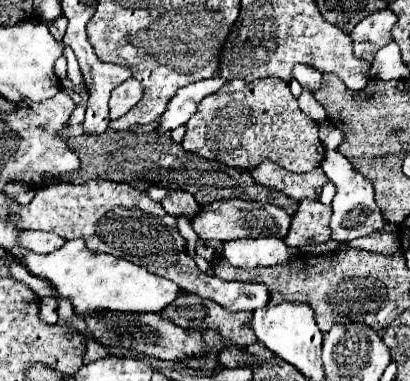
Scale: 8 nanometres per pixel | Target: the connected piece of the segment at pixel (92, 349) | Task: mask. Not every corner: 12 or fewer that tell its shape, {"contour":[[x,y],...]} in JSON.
{"contour":[[89,338],[85,364],[109,356],[107,348]]}

